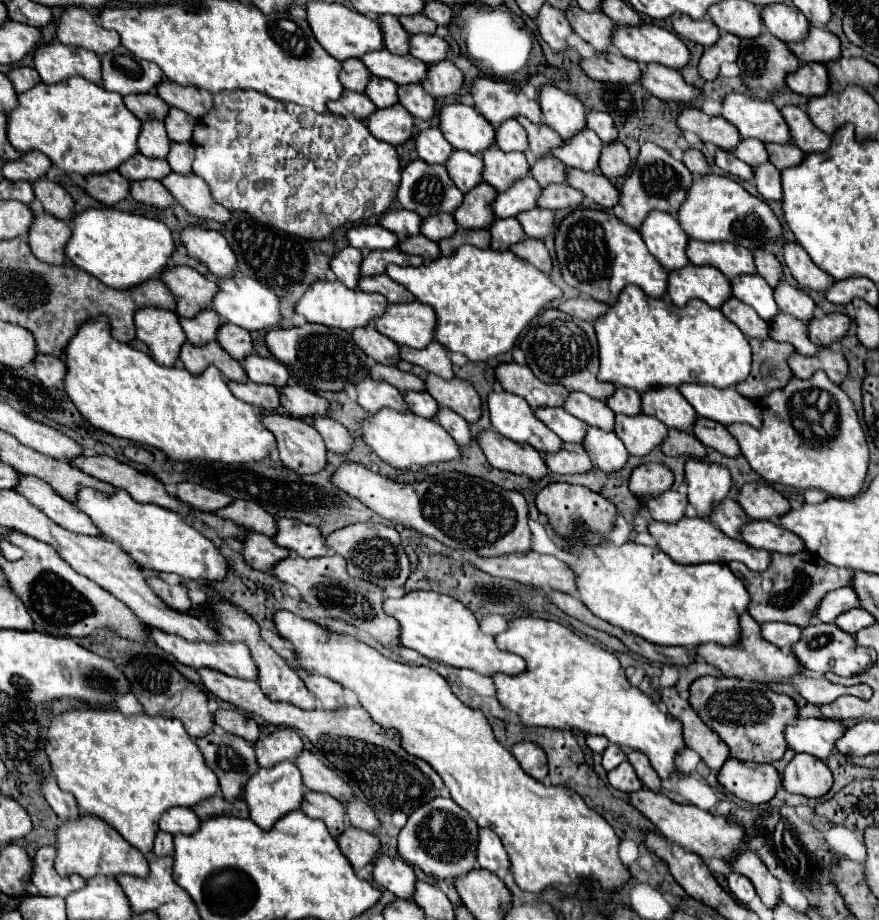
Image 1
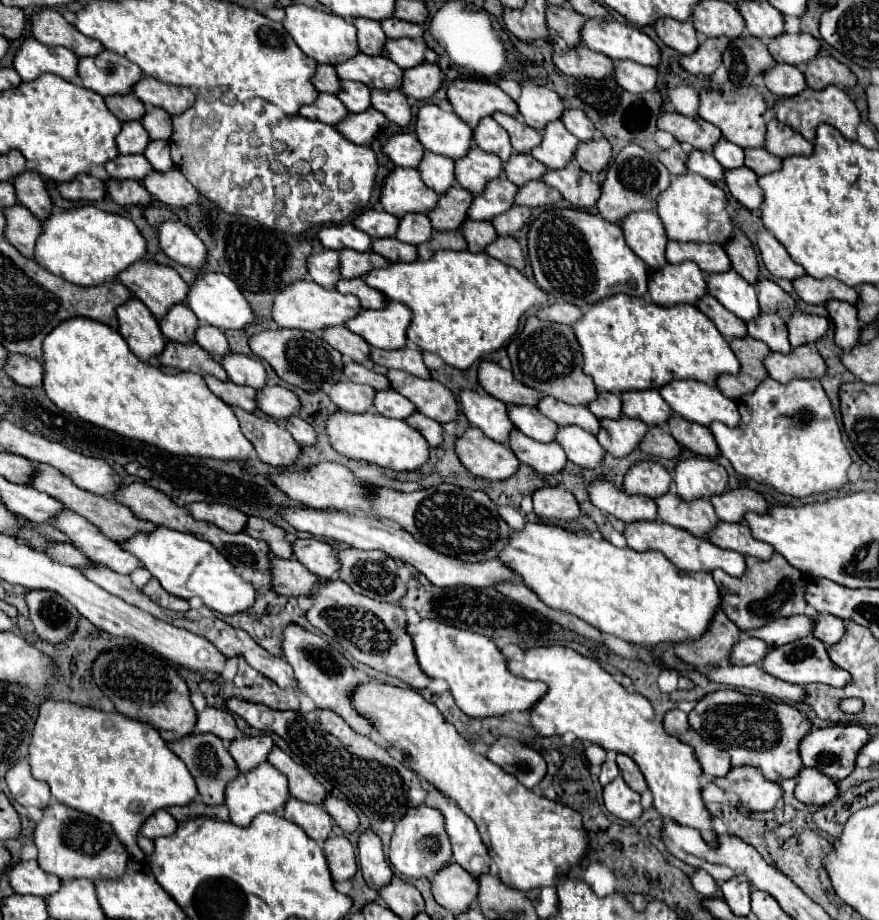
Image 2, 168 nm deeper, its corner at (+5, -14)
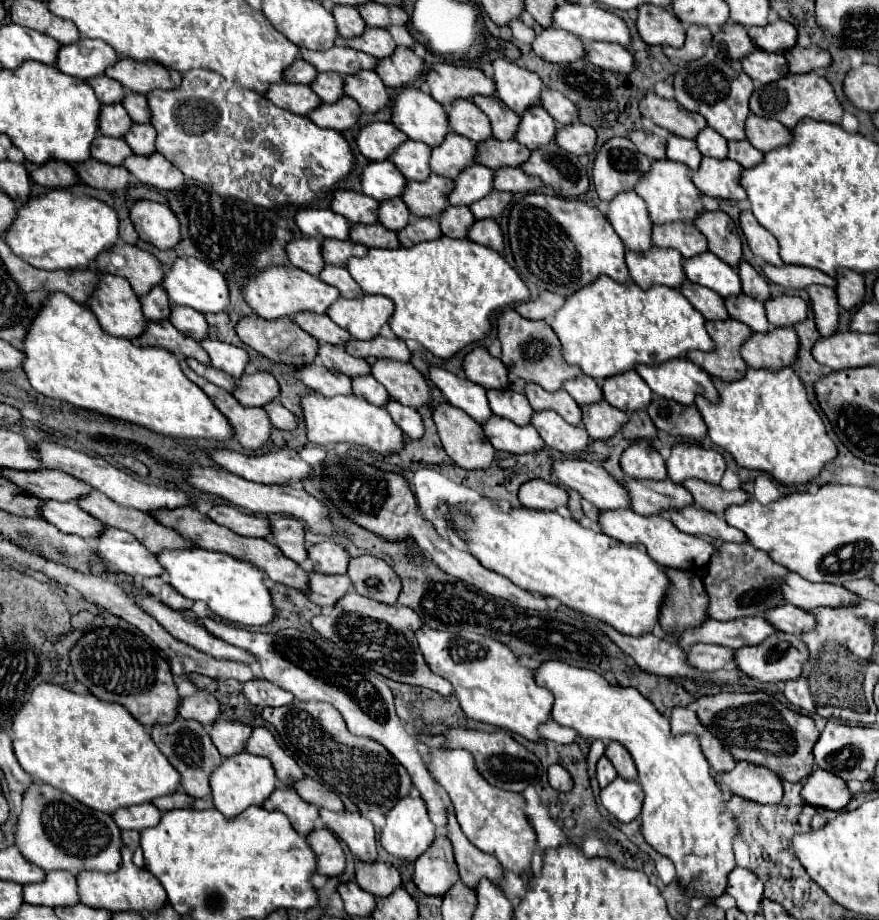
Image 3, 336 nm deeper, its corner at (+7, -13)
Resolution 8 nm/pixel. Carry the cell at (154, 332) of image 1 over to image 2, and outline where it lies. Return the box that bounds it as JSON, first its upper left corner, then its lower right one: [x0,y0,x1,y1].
[116,298,166,360]

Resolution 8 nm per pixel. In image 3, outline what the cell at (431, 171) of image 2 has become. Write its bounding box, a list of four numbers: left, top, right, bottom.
[390,139,432,181]

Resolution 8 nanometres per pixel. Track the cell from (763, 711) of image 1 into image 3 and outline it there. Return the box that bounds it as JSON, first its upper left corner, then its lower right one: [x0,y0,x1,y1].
[698,693,818,783]

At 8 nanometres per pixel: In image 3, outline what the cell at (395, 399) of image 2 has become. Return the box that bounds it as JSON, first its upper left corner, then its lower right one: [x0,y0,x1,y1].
[352,375,392,407]

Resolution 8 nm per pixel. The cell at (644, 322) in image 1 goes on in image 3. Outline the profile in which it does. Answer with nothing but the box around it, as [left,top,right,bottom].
[548,277,714,383]

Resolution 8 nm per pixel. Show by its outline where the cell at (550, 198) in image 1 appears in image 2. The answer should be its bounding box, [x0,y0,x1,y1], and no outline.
[514,180,562,208]

